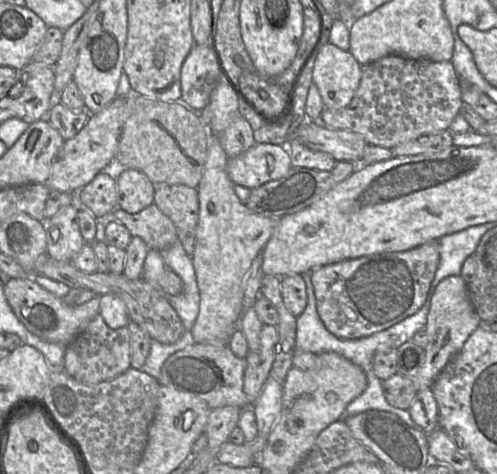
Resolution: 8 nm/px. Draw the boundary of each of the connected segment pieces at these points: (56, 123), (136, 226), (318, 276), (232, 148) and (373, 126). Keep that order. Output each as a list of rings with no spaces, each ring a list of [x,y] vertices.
[[[56,100],[45,118],[64,140],[69,140],[80,132],[89,116],[86,109],[72,110]]]
[[[154,203],[135,214],[116,208],[111,219],[122,223],[133,237],[142,238],[149,250],[162,251],[179,240],[172,220]]]
[[[437,239],[402,252],[372,254],[318,267],[311,271],[317,313],[325,328],[341,339],[359,339],[383,331],[424,305],[439,260]]]
[[[238,114],[218,139],[228,158],[231,158],[240,155],[256,143],[253,133],[248,121]]]
[[[389,55],[362,66],[361,82],[349,105],[342,109],[325,108],[319,121],[328,129],[358,133],[368,145],[391,149],[423,135],[448,130],[462,104],[460,78],[451,61],[433,62]]]

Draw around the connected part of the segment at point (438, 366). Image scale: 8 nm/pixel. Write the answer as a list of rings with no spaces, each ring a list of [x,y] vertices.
[[[448,276],[440,281],[432,297],[426,322],[428,344],[425,361],[412,379],[416,390],[432,388],[436,378],[449,361],[461,350],[469,336],[477,329],[480,318],[472,306],[468,284],[459,276]]]

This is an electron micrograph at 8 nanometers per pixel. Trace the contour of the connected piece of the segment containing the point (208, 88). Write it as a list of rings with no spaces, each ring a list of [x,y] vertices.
[[[211,44],[194,45],[181,68],[181,98],[203,110],[222,76],[219,58]]]

